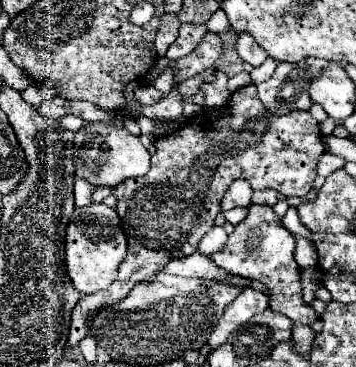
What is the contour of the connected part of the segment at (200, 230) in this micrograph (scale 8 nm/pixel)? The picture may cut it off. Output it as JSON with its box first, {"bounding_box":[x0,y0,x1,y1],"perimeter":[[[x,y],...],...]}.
{"bounding_box":[67,85,325,347],"perimeter":[[[255,85],[237,89],[225,109],[203,109],[195,113],[173,133],[155,139],[153,145],[155,153],[151,155],[149,173],[121,181],[121,185],[113,189],[113,195],[117,197],[115,209],[121,217],[121,227],[125,229],[127,237],[127,257],[117,267],[117,279],[113,285],[109,285],[109,289],[85,295],[73,309],[67,343],[69,347],[75,347],[89,333],[89,317],[97,309],[125,299],[137,281],[161,271],[171,259],[189,257],[193,251],[197,251],[199,241],[213,227],[215,217],[221,211],[221,197],[225,195],[225,189],[229,189],[235,179],[249,181],[253,191],[275,189],[285,197],[305,197],[313,189],[313,181],[317,177],[317,161],[325,153],[325,141],[321,137],[319,123],[311,117],[311,113],[293,111],[283,117],[273,117],[259,101]]]}

